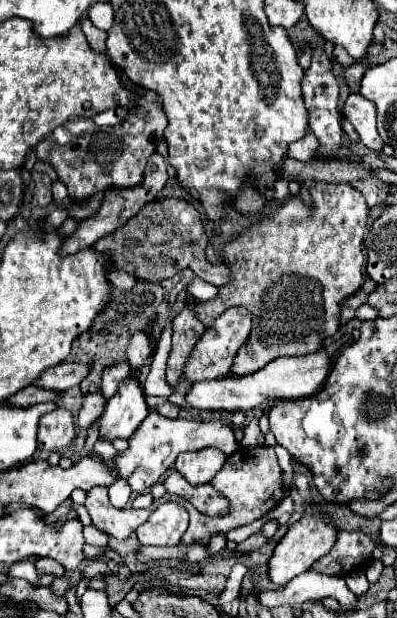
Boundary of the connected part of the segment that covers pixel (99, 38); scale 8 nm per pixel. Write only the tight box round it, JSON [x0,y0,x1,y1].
[80,18,106,52]

